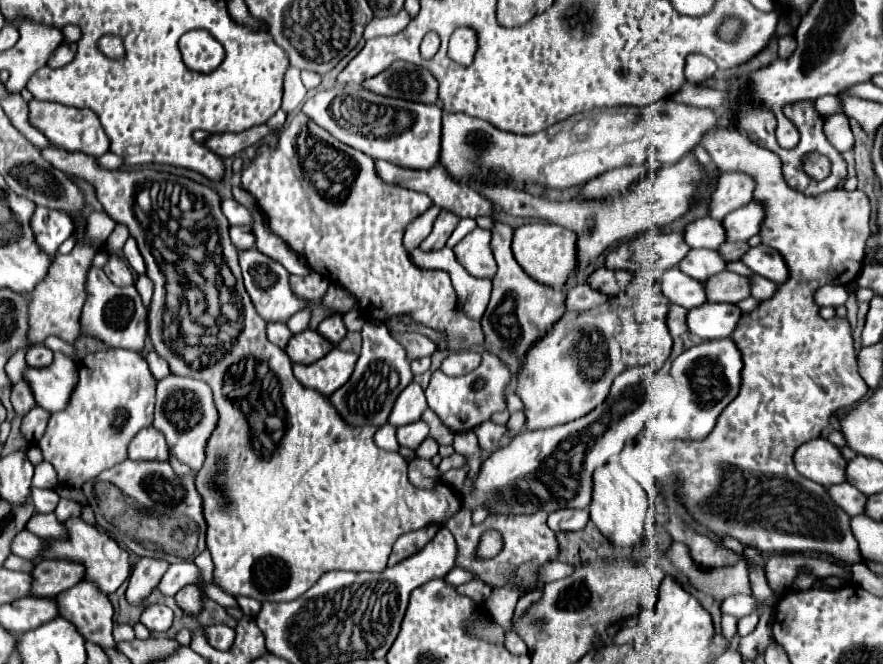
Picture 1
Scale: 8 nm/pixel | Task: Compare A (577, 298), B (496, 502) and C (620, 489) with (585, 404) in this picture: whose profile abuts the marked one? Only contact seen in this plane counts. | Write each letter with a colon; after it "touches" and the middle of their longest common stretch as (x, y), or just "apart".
A: touches (588, 309)
B: touches (584, 415)
C: apart

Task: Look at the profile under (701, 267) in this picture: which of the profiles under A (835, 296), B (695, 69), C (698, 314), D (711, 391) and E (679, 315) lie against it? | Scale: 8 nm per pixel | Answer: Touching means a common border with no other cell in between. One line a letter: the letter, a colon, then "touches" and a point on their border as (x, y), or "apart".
A: apart
B: apart
C: apart
D: apart
E: apart

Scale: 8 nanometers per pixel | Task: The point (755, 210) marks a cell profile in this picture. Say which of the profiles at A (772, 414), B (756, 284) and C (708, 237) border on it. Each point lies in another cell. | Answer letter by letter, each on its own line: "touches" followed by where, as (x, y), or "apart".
A: touches (764, 213)
B: apart
C: touches (724, 230)

